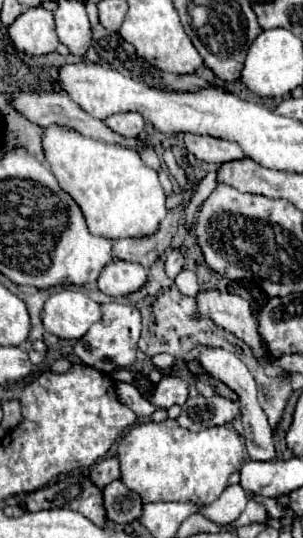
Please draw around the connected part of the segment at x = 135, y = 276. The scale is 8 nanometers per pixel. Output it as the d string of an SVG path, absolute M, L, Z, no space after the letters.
M110 261L98 277L98 289L110 297L122 297L140 289L146 279L148 269L142 265L128 261Z

